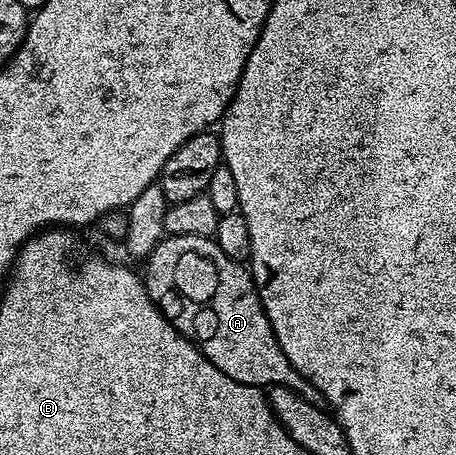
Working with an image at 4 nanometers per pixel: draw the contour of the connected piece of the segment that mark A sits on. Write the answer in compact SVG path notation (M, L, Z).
M164 235L158 246L145 257L147 276L145 283L149 298L161 310L166 320L191 341L201 355L221 374L229 374L233 382L252 384L258 388L272 385L295 386L301 377L294 366L285 358L277 338L273 334L273 326L261 306L261 298L255 289L255 279L242 263L227 257L219 249L214 239L205 236L173 236Z

